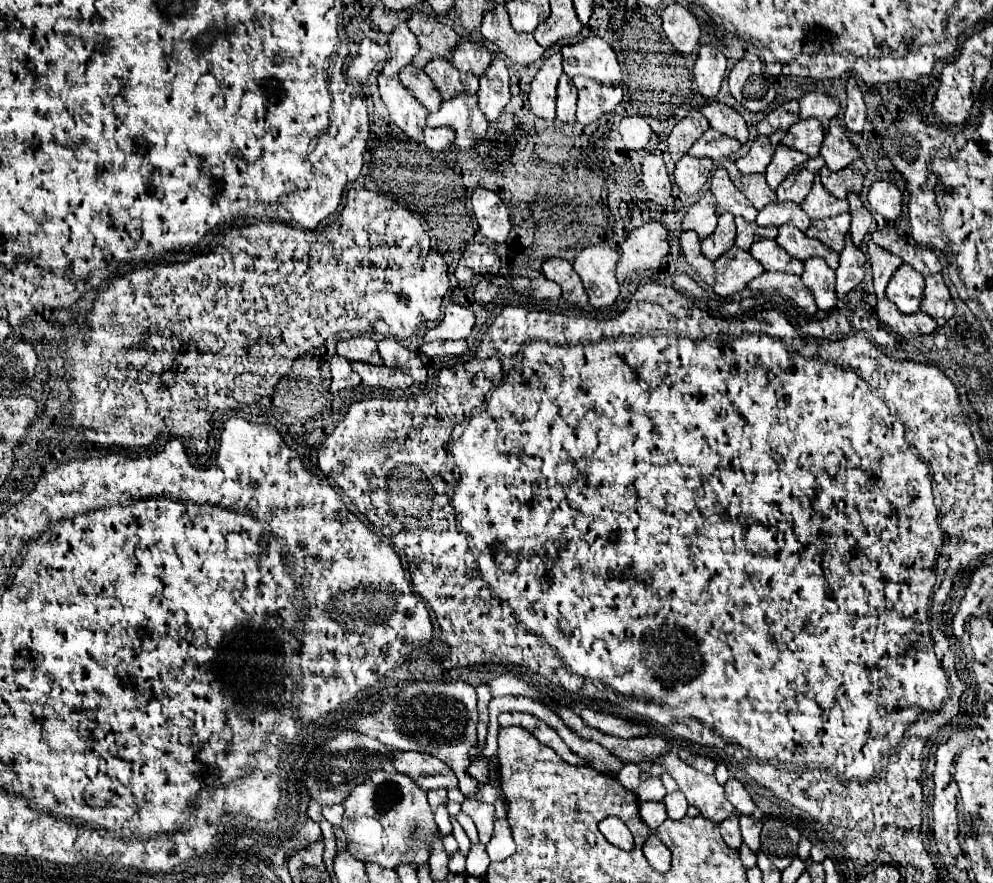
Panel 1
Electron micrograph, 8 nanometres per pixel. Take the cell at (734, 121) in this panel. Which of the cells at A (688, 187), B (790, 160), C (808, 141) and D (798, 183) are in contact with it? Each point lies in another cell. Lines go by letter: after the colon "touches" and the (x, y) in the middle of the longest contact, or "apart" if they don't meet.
A: apart
B: apart
C: apart
D: apart

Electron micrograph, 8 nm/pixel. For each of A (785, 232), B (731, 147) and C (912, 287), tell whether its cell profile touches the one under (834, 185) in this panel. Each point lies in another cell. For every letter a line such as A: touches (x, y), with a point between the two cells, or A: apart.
A: apart
B: apart
C: apart

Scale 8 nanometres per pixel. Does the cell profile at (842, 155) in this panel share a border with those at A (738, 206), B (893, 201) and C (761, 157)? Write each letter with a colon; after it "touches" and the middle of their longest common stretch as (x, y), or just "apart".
A: apart
B: apart
C: apart

